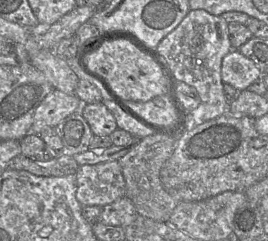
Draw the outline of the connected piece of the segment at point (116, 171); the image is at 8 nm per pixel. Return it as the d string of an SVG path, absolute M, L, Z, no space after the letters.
M118 160L79 166L76 198L82 206L104 207L126 194L126 182Z

